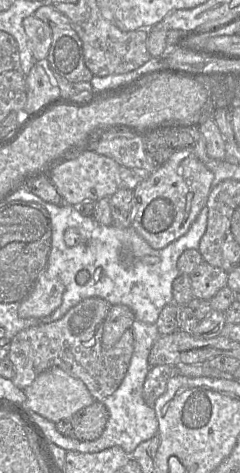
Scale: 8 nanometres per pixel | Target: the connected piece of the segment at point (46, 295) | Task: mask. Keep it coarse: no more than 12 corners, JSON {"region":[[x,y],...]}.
{"region":[[45,269],[18,308],[20,318],[43,318],[62,303],[65,286]]}

